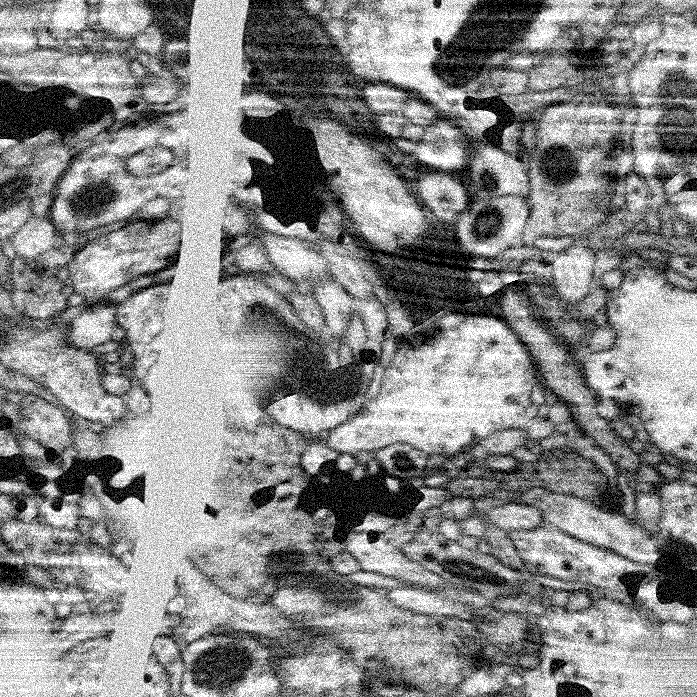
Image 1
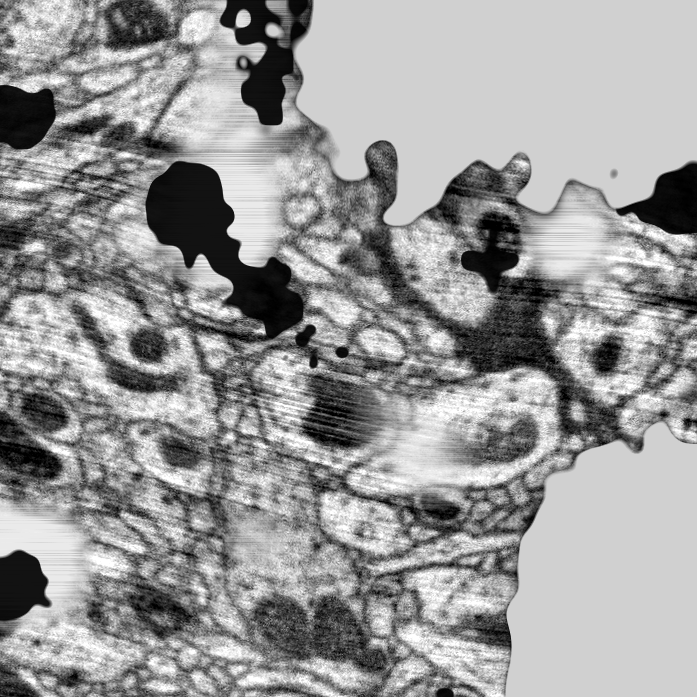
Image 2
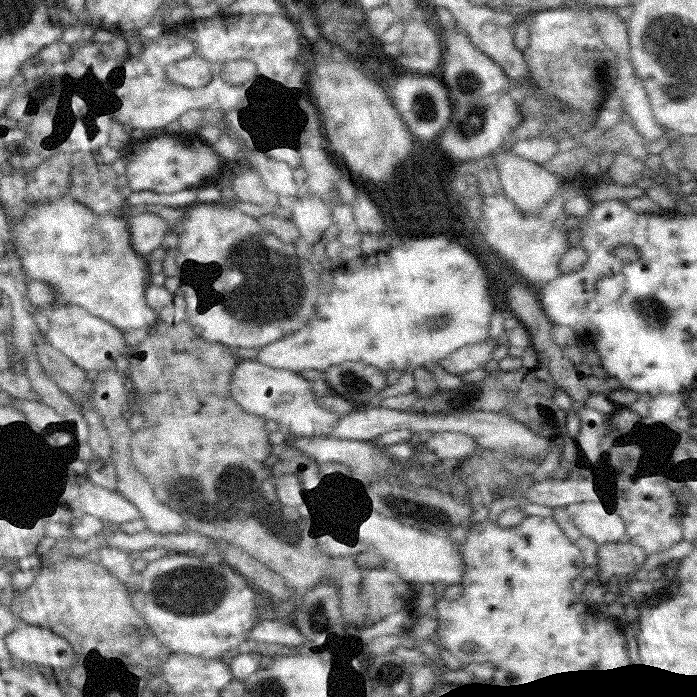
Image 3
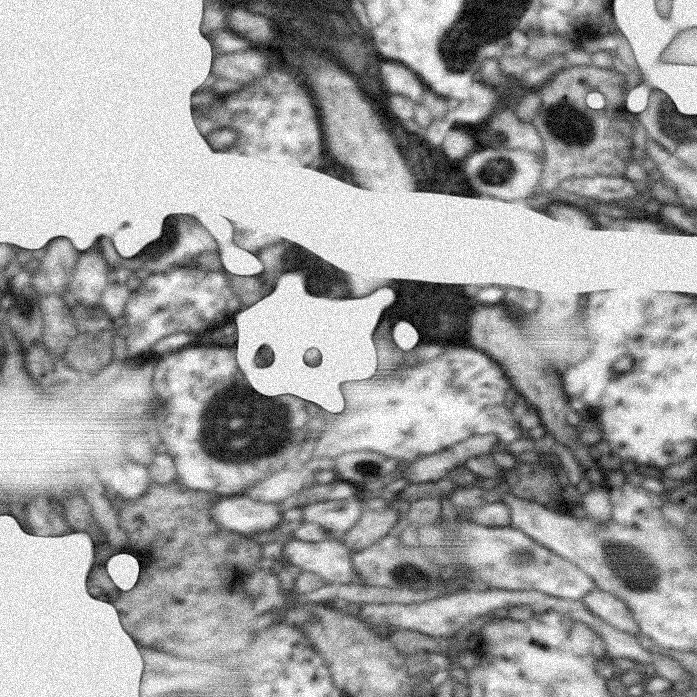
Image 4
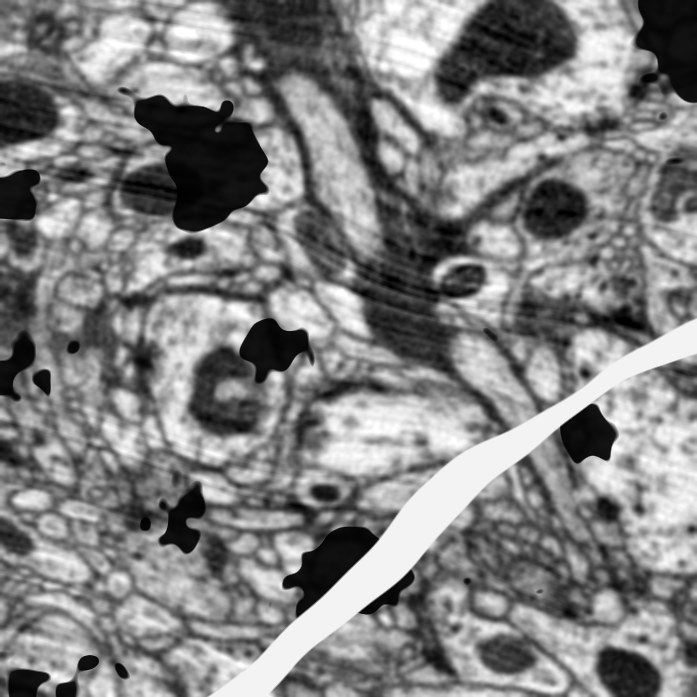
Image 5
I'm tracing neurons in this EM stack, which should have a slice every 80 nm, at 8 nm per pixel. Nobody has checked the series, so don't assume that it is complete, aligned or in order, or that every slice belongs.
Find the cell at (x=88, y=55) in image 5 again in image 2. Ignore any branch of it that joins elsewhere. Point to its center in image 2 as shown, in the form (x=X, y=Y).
(x=198, y=27)

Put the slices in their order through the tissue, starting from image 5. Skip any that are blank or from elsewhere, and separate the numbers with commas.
5, 4, 1, 3, 2

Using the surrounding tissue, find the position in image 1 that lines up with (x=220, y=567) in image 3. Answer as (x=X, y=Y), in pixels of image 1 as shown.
(x=256, y=640)

